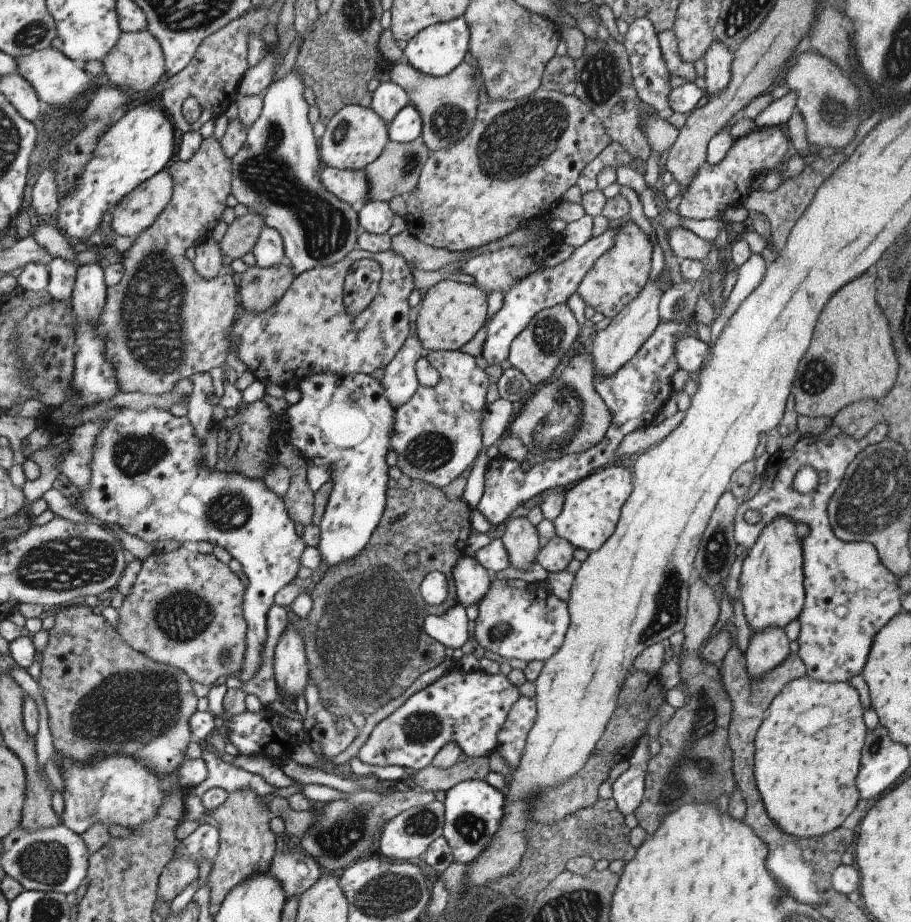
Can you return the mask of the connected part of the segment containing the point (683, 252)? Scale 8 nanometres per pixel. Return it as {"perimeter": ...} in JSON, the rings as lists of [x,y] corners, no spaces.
{"perimeter":[[[674,227],[666,232],[667,244],[677,258],[699,260],[705,263],[709,254],[707,241],[683,227]]]}

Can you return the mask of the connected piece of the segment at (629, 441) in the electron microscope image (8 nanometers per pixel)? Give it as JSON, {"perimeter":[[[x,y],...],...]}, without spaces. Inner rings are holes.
{"perimeter":[[[677,410],[675,414],[669,416],[669,418],[665,418],[657,425],[651,424],[633,430],[623,437],[619,447],[615,451],[615,455],[617,457],[627,456],[631,459],[634,458],[643,450],[663,439],[681,422],[683,416],[685,416],[685,410]]]}

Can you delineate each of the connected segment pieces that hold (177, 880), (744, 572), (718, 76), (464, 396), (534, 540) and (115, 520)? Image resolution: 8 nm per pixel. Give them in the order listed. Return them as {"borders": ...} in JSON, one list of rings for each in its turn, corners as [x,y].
{"borders":[[[[183,858],[171,859],[158,878],[157,900],[169,902],[197,878],[197,864]]],[[[775,516],[763,526],[743,559],[738,577],[739,600],[745,622],[753,634],[765,628],[783,628],[801,612],[804,600],[801,538],[807,533],[803,524],[795,524],[785,516]]],[[[713,40],[702,57],[705,63],[703,76],[705,95],[715,96],[715,94],[723,92],[731,80],[733,53],[729,52],[729,49],[725,48],[721,42]]],[[[429,351],[425,360],[438,372],[439,382],[431,387],[418,384],[413,396],[394,409],[389,450],[397,454],[396,465],[411,482],[443,488],[473,463],[481,448],[481,416],[489,380],[473,357],[459,351]]],[[[527,517],[508,518],[500,539],[507,552],[509,566],[517,570],[527,570],[536,561],[535,553],[543,542],[535,527],[527,522]]],[[[121,407],[121,410],[117,410],[117,414],[113,414],[109,420],[103,422],[103,428],[99,430],[99,434],[95,436],[93,440],[93,454],[91,454],[91,464],[89,469],[91,470],[91,478],[89,478],[89,488],[79,492],[77,507],[82,510],[86,515],[93,518],[94,522],[98,522],[103,526],[110,527],[111,529],[122,530],[123,532],[136,536],[141,540],[150,543],[157,542],[158,540],[175,540],[182,544],[184,541],[191,542],[209,542],[213,546],[221,546],[225,548],[231,555],[232,559],[236,560],[236,563],[240,565],[241,571],[245,574],[245,586],[243,592],[243,618],[246,622],[246,636],[245,636],[245,654],[243,654],[243,664],[238,671],[237,679],[241,684],[243,682],[249,682],[249,678],[255,676],[257,672],[257,666],[261,662],[261,648],[263,648],[263,642],[265,642],[266,628],[265,628],[265,615],[266,612],[273,605],[273,596],[282,586],[291,582],[295,577],[297,568],[300,566],[301,553],[305,548],[301,537],[295,533],[295,526],[285,510],[282,498],[275,496],[271,490],[267,490],[263,480],[253,480],[253,478],[245,478],[233,470],[225,469],[222,471],[216,470],[215,466],[208,469],[204,464],[205,460],[199,464],[199,456],[201,456],[201,446],[203,440],[197,440],[193,436],[193,428],[191,428],[191,422],[185,417],[175,417],[164,409],[158,409],[156,407],[147,407],[143,411],[130,410],[125,407]]]]}

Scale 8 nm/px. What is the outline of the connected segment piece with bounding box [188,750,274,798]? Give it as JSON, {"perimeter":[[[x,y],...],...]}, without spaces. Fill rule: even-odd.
{"perimeter":[[[201,750],[200,757],[206,764],[207,778],[188,790],[193,796],[200,798],[201,794],[210,788],[222,788],[227,792],[253,790],[257,796],[271,797],[274,786],[267,784],[261,776],[249,774],[231,763],[223,762],[219,754],[207,750]]]}

